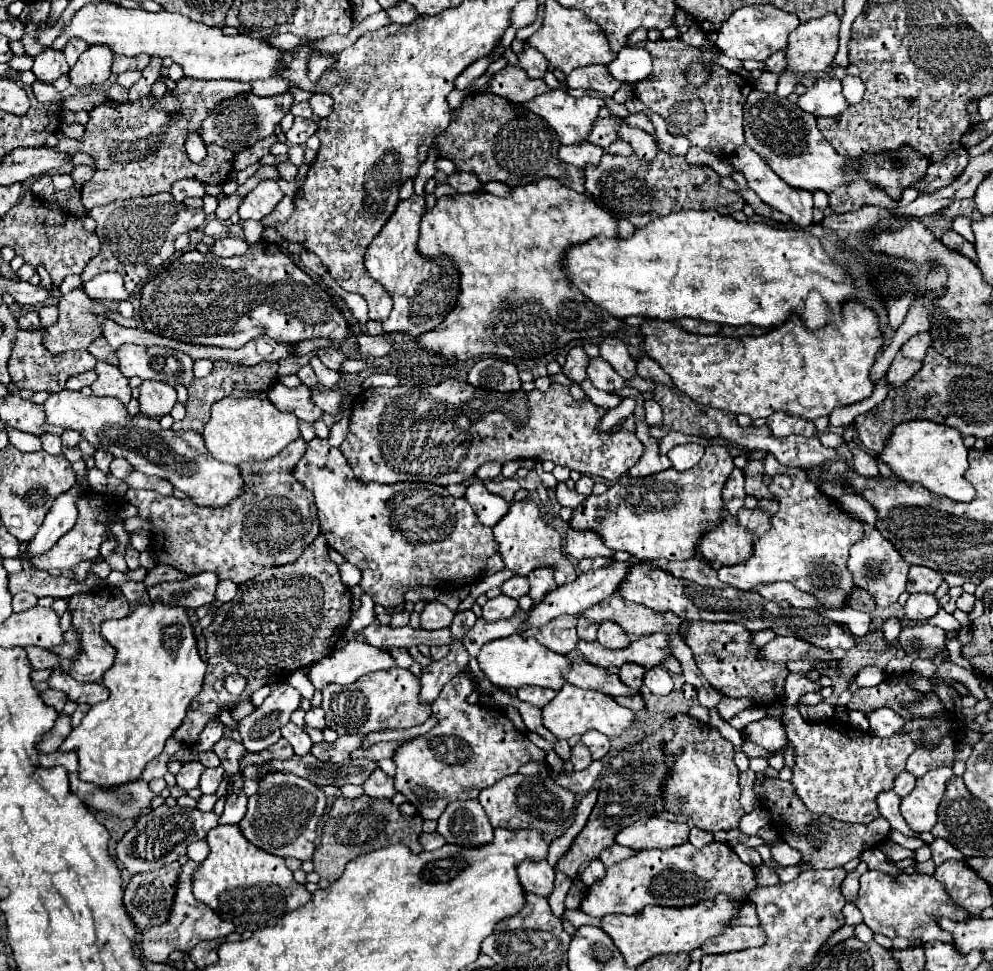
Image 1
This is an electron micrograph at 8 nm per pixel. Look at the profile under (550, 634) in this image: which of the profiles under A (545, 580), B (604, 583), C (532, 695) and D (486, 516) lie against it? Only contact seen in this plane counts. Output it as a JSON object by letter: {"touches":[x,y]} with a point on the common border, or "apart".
{"A":"apart","B":{"touches":[549,621]},"C":"apart","D":"apart"}

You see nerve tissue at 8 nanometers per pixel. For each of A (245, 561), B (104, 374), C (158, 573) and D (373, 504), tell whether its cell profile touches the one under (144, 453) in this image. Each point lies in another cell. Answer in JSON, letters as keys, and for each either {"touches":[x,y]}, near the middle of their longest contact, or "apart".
{"A":{"touches":[228,503]},"B":{"touches":[111,397]},"C":"apart","D":"apart"}

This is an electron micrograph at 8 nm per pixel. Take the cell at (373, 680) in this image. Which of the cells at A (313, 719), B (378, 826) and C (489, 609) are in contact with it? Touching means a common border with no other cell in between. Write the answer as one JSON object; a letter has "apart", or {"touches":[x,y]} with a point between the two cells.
{"A":{"touches":[324,716]},"B":"apart","C":"apart"}

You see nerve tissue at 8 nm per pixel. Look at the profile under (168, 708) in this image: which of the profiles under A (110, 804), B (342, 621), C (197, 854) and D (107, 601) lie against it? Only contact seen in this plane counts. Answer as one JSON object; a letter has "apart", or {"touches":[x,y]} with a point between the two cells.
{"A":{"touches":[104,787]},"B":{"touches":[193,698]},"C":"apart","D":{"touches":[107,641]}}

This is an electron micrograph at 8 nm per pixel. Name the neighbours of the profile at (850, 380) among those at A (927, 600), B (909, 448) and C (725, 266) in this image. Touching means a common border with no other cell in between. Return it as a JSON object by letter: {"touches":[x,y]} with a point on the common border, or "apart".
{"A":"apart","B":"apart","C":{"touches":[821,326]}}

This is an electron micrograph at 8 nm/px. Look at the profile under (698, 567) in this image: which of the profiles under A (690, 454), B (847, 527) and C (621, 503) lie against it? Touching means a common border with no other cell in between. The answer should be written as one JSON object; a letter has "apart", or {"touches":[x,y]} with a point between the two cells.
{"A":"apart","B":{"touches":[719,578]},"C":{"touches":[680,559]}}

